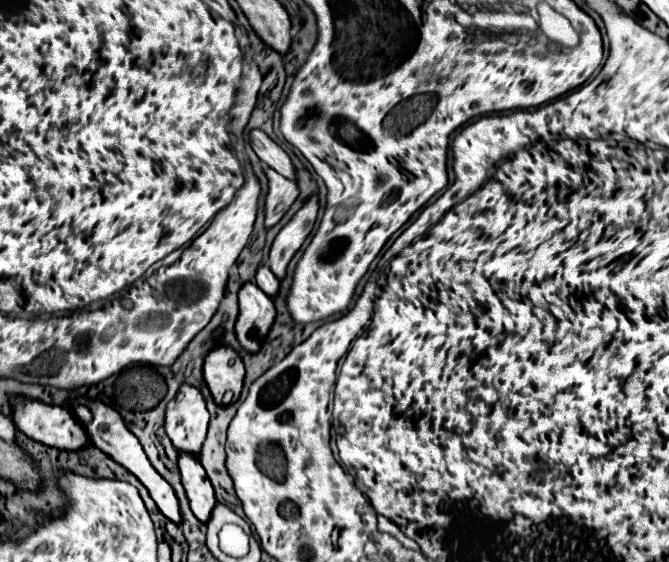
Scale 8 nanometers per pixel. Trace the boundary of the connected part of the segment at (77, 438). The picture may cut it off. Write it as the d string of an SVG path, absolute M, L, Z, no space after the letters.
M14 397L12 407L14 407L16 427L38 443L44 443L44 445L56 447L56 449L64 449L64 451L78 451L78 447L90 445L90 439L88 439L88 433L84 431L84 425L66 407L44 405L40 401L32 401L32 399L26 399L26 397Z

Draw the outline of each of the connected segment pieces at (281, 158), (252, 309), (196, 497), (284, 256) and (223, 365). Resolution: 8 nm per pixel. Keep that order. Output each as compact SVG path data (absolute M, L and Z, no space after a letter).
M254 129L250 133L250 145L254 149L254 153L260 157L260 161L270 169L278 172L287 179L296 181L296 171L294 171L294 165L292 165L292 159L288 157L288 153L278 147L264 131L260 129Z
M246 283L240 289L238 301L240 301L240 315L236 321L236 337L248 353L256 353L260 349L260 339L254 339L252 331L256 331L258 335L268 335L276 319L274 303L254 283Z
M180 453L178 467L180 467L180 473L182 473L182 485L184 485L186 495L190 499L192 513L202 523L206 523L210 519L212 507L216 505L212 483L208 479L204 467L200 465L200 461L196 457L192 457L192 455Z
M314 195L310 197L310 201L302 205L302 209L294 215L294 219L274 239L274 245L270 249L268 267L278 279L284 279L288 263L296 255L296 251L304 245L306 237L312 233L316 215L318 215L318 197Z
M216 347L204 361L204 379L218 405L222 405L226 391L232 391L234 401L238 401L244 385L244 363L230 347Z

